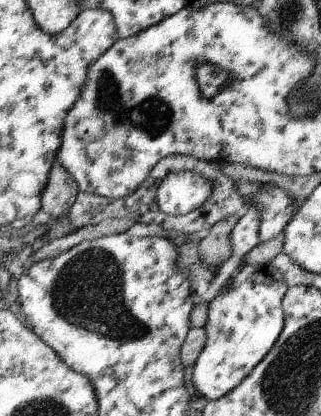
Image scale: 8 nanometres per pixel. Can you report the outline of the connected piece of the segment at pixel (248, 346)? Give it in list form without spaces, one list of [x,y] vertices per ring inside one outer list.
[[[272,263],[243,264],[241,271],[235,275],[233,282],[228,284],[225,291],[209,302],[207,320],[204,325],[206,342],[194,363],[191,379],[193,387],[201,396],[205,396],[207,400],[218,400],[221,396],[233,391],[269,353],[284,328],[282,301],[288,288],[282,273]]]

